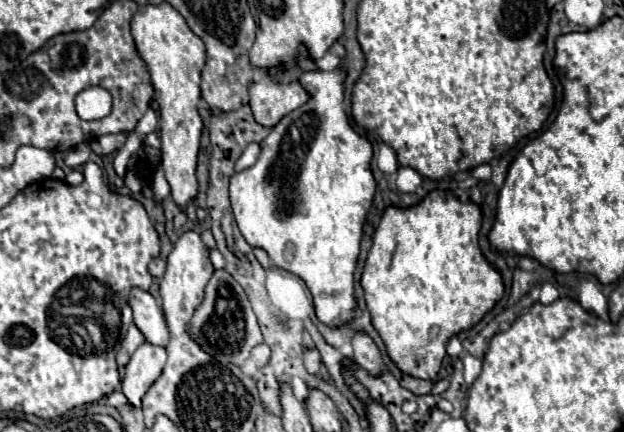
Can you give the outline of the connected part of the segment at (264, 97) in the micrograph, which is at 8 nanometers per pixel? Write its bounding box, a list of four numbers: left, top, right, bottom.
[249,75,309,127]

